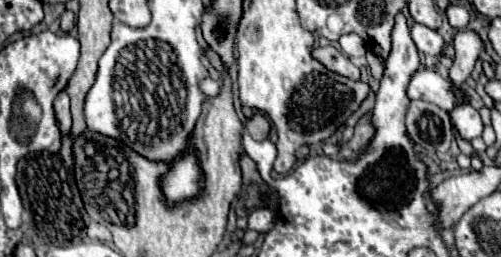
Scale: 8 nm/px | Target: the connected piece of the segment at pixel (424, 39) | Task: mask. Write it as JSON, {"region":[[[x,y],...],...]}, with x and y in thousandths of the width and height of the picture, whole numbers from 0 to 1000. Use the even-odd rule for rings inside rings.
{"region":[[[828,89],[820,113],[820,144],[840,206],[848,206],[848,214],[880,214],[884,206],[888,160],[868,113],[856,113],[848,97]]]}

